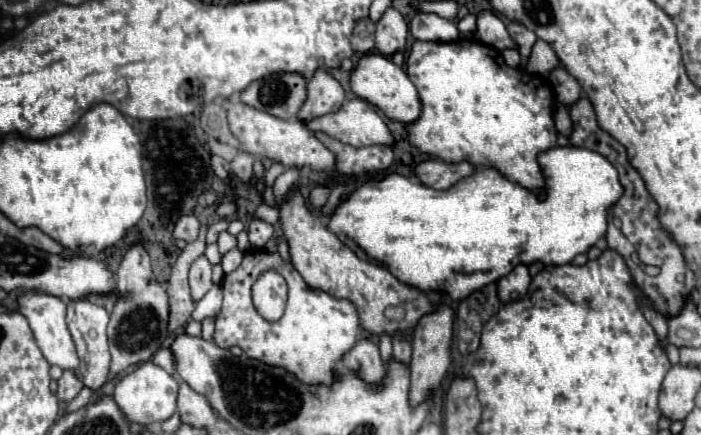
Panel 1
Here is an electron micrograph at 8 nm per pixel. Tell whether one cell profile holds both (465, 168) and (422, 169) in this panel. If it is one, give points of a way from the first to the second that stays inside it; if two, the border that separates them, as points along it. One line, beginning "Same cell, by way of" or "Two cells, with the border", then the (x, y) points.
Same cell, by way of (444, 167)

